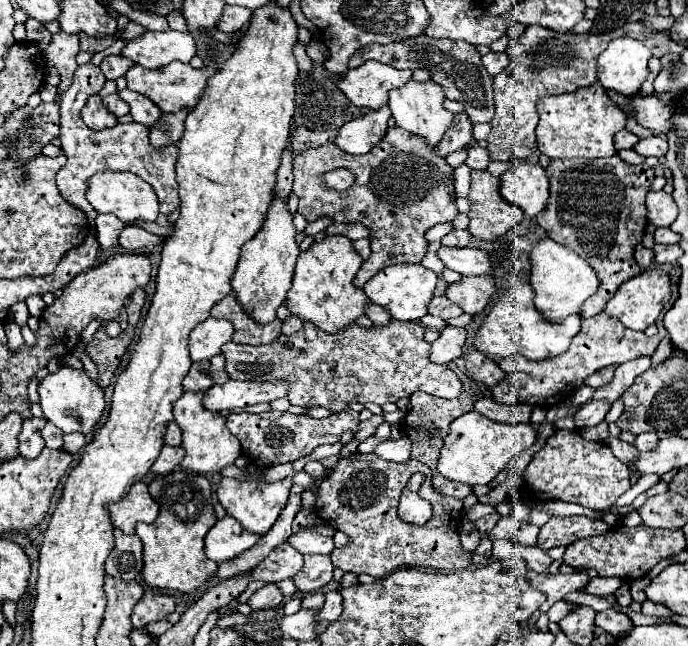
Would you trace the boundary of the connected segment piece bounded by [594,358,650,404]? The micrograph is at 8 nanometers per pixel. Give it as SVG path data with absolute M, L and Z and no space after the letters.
M638 358L638 360L630 360L618 366L614 372L614 380L608 386L596 390L594 398L606 398L612 404L618 396L622 396L634 384L634 378L646 372L648 368L650 368L650 358Z

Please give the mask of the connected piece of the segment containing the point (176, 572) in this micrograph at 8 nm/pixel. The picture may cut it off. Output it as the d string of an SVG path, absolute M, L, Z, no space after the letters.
M176 466L170 474L156 476L150 482L150 496L160 506L160 514L158 514L156 522L152 522L152 524L144 524L144 522L136 524L136 534L140 536L140 540L144 544L142 578L152 588L172 588L172 590L180 590L180 592L194 592L204 582L208 582L216 572L216 562L212 562L204 554L204 536L218 520L214 514L214 508L212 508L212 486L206 476L188 472L180 466Z

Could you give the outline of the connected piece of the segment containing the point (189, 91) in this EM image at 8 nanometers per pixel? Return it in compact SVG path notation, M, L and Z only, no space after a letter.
M170 62L162 68L156 70L146 70L142 66L132 66L126 72L126 80L128 80L128 88L134 92L140 92L144 96L148 96L162 112L178 112L180 108L194 108L196 102L200 100L200 96L206 90L206 82L210 76L214 76L218 72L218 68L214 66L202 66L202 68L192 68L190 64L182 64L182 62Z

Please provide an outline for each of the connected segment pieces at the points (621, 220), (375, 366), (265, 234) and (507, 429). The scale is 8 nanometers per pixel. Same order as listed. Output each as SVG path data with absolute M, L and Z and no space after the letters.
M618 156L612 158L568 158L552 160L546 168L550 178L550 198L546 208L536 216L538 224L558 244L572 248L596 272L600 286L580 308L580 318L596 316L616 294L622 282L638 276L642 270L634 264L632 250L642 242L646 228L646 194L654 170L648 164L632 166Z
M390 320L386 326L364 328L350 324L342 332L326 334L310 322L290 336L280 334L266 346L248 346L228 342L222 346L226 358L226 372L232 380L274 380L286 376L290 380L288 400L296 406L324 406L342 412L352 402L398 402L418 390L456 398L460 394L458 376L446 366L432 364L428 358L430 344L424 342L424 328L420 322Z
M274 198L272 206L268 210L264 228L248 240L240 250L240 260L236 266L236 272L232 274L232 292L240 304L240 308L258 324L268 324L276 318L278 306L284 302L286 292L292 284L292 272L296 266L296 258L300 254L300 248L294 240L296 228L292 224L292 214L288 212L288 206L284 200Z
M472 410L450 424L450 434L446 436L440 452L438 472L448 480L456 480L470 486L488 484L500 474L500 470L508 466L508 462L516 454L530 448L534 442L536 432L532 424L502 424Z

